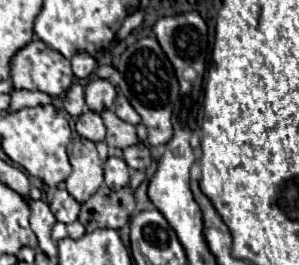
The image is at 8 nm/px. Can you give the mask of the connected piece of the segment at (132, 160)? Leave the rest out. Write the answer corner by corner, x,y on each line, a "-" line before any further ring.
135,144
135,146
127,146
123,150
123,160
127,162
129,168
133,170
145,170
151,164
151,152
145,144

